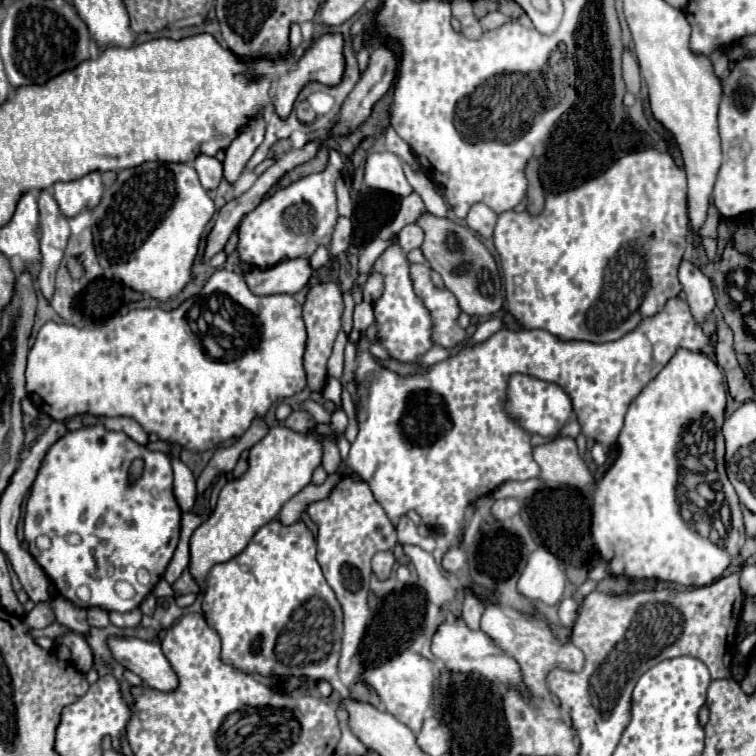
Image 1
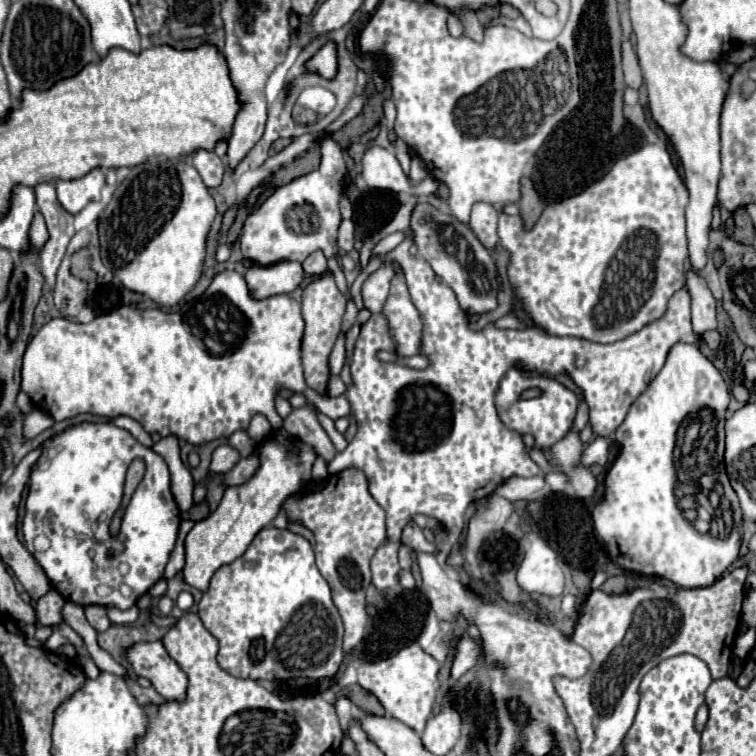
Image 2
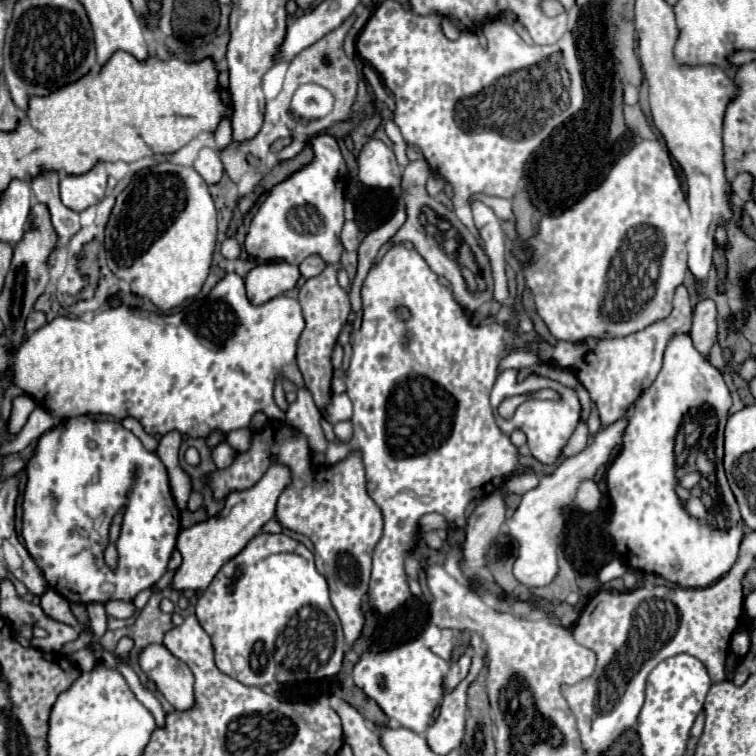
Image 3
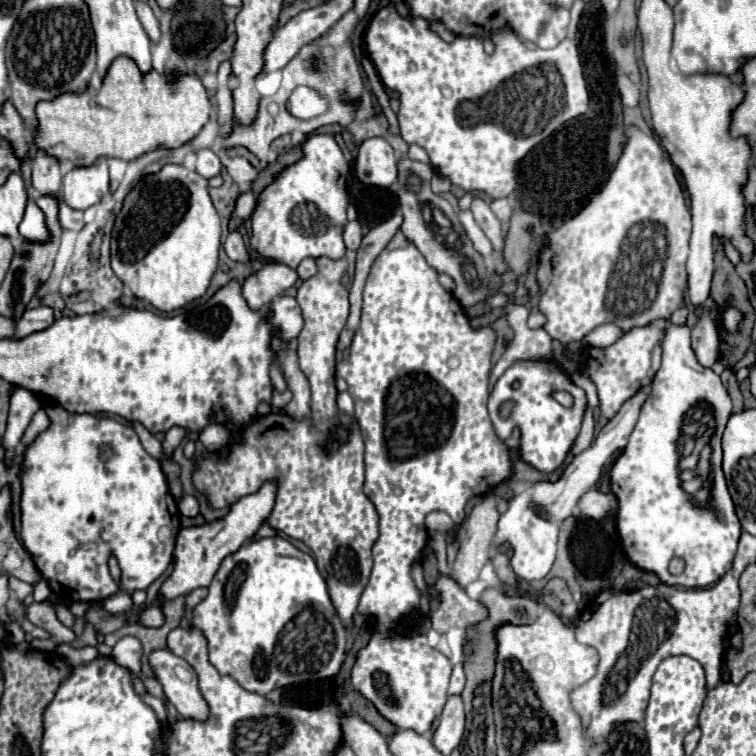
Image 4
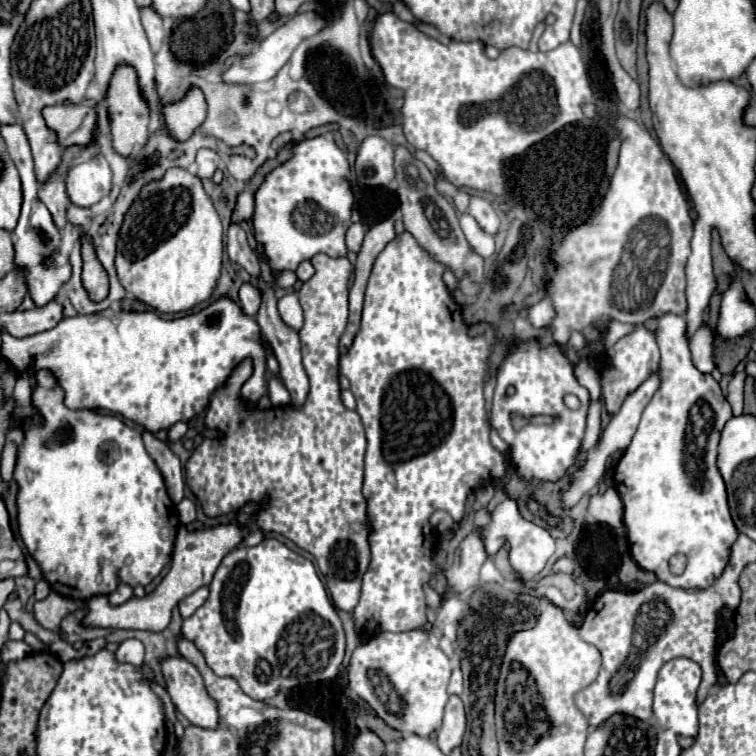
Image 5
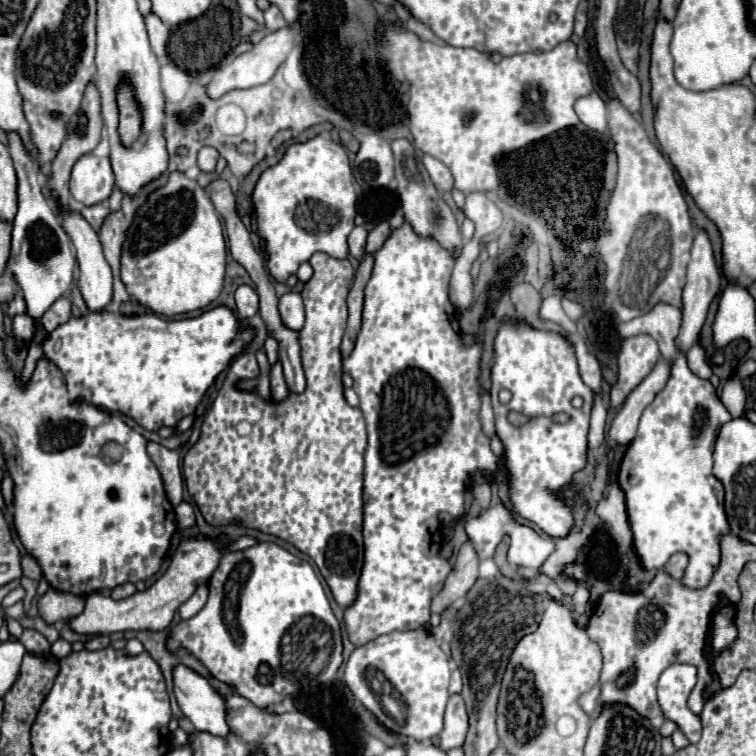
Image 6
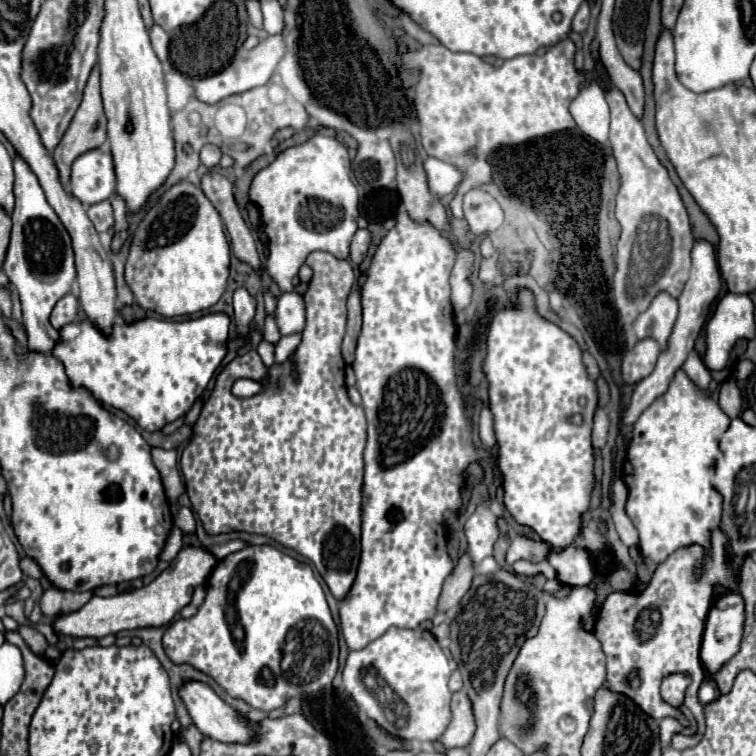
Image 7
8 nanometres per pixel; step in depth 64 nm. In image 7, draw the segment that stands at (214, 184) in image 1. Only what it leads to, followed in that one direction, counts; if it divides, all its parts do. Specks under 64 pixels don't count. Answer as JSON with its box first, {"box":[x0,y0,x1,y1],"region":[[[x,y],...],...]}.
{"box":[200,144,222,170],"region":[[[206,144],[202,148],[202,152],[200,152],[200,162],[202,162],[202,166],[206,166],[210,170],[210,168],[214,168],[220,162],[220,156],[222,156],[220,148],[216,148],[212,144]]]}

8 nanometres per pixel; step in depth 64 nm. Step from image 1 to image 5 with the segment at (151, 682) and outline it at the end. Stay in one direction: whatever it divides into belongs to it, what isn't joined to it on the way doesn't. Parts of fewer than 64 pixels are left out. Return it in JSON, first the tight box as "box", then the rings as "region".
{"box":[162,656,216,728],"region":[[[168,656],[162,658],[162,674],[176,710],[184,714],[194,726],[216,728],[216,702],[208,696],[200,672],[188,660]]]}

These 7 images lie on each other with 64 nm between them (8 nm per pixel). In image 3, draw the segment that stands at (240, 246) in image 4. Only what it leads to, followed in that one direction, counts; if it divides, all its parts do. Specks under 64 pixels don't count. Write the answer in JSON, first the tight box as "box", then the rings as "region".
{"box":[220,238,240,260],"region":[[[226,238],[224,242],[222,242],[222,246],[220,246],[220,252],[222,252],[222,256],[224,258],[230,258],[230,260],[234,260],[234,258],[238,258],[240,256],[240,246],[238,246],[238,242],[236,242],[236,238]]]}

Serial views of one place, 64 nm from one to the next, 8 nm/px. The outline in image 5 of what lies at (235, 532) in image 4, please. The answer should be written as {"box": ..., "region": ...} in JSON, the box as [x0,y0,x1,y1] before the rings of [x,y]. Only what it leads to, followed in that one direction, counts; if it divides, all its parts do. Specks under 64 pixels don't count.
{"box":[84,500,266,632],"region":[[[266,500],[262,502],[246,502],[238,512],[234,522],[220,524],[214,528],[204,530],[186,530],[184,526],[178,530],[178,538],[172,552],[172,566],[170,572],[162,578],[162,582],[156,586],[156,590],[144,598],[132,598],[130,602],[112,608],[108,604],[106,596],[94,596],[88,600],[88,616],[84,618],[86,626],[102,626],[102,628],[138,628],[138,630],[152,630],[160,632],[170,622],[172,608],[188,594],[198,590],[200,586],[208,586],[212,582],[212,576],[216,568],[220,566],[222,558],[238,548],[244,538],[244,528],[250,528],[256,522],[256,514],[266,508]]]}

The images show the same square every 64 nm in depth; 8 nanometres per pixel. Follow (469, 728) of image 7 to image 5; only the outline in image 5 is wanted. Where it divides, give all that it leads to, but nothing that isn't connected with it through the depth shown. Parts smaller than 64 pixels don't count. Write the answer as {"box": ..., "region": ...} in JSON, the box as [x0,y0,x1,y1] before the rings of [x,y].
{"box":[436,696,466,754],"region":[[[450,696],[446,710],[444,710],[444,720],[442,726],[436,732],[436,744],[444,754],[450,754],[452,748],[462,744],[462,736],[466,730],[466,714],[462,700],[458,696]]]}

